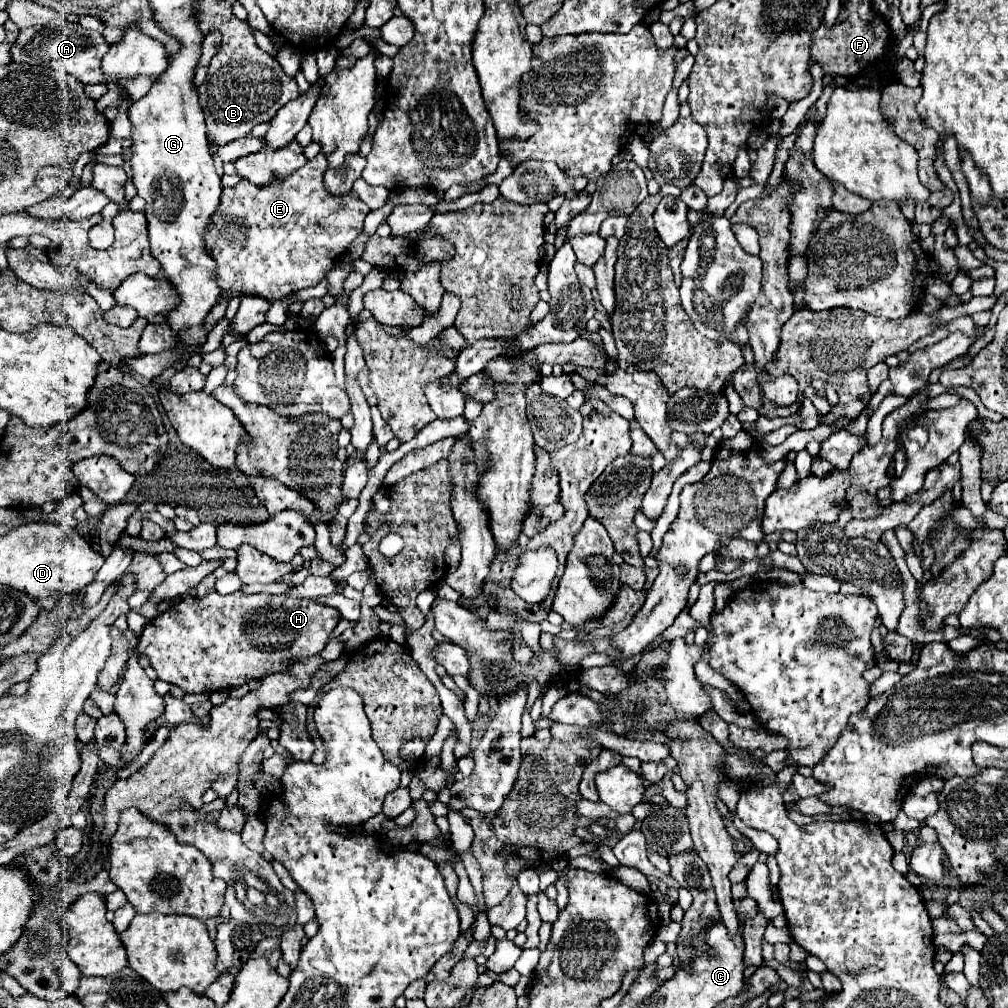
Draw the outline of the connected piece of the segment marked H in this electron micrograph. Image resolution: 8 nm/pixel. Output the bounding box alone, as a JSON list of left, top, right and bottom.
[137,590,341,694]

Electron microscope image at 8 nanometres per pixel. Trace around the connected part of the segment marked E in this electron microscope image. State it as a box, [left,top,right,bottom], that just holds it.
[205,154,369,300]

